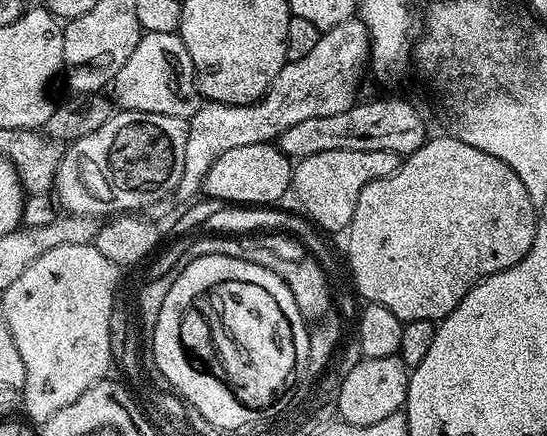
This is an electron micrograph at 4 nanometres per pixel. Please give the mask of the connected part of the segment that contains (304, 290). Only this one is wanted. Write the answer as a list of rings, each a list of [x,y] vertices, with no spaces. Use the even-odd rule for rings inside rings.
[[[207,234],[203,236],[204,240],[195,240],[187,248],[185,254],[187,260],[196,260],[209,254],[221,254],[225,258],[241,258],[253,262],[257,266],[265,266],[265,270],[273,270],[289,286],[293,294],[293,302],[297,302],[297,310],[301,310],[303,319],[308,322],[314,322],[322,318],[327,311],[333,308],[331,302],[331,289],[333,284],[327,279],[322,267],[310,255],[303,254],[298,260],[295,256],[282,256],[275,248],[270,248],[267,244],[250,244],[250,239],[236,238],[231,234]]]

